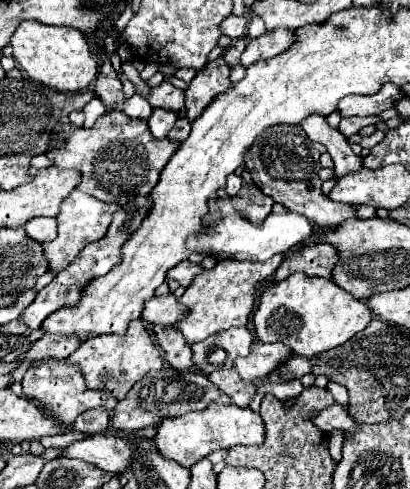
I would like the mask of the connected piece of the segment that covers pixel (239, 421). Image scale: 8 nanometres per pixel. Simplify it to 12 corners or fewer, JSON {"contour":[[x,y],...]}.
{"contour":[[211,404],[165,418],[153,436],[163,458],[191,468],[237,444],[259,446],[251,408]]}

